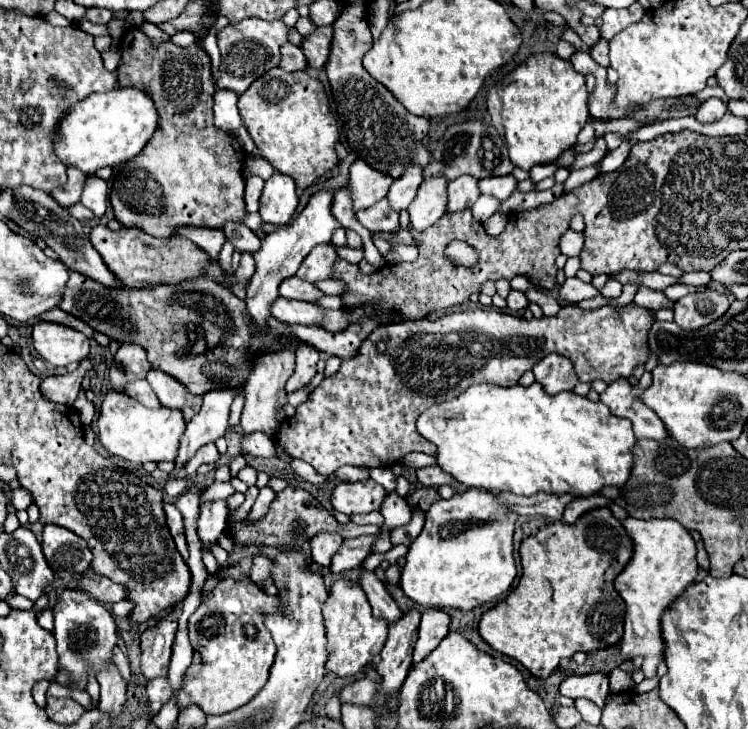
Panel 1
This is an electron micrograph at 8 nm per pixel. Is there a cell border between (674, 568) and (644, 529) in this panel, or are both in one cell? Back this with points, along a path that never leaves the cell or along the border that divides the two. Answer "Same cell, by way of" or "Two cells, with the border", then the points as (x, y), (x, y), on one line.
Same cell, by way of (660, 551)

